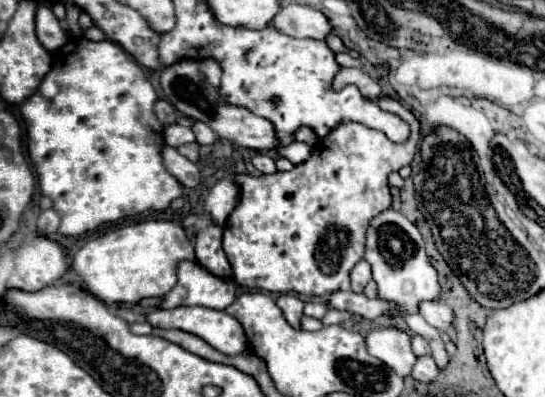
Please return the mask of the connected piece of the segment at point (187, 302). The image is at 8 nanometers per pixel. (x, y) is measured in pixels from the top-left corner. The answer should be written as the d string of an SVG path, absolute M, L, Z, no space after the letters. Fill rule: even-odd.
M181 262L177 270L177 284L159 302L159 308L177 306L205 306L225 310L233 304L237 286L229 280L217 278L197 262Z

